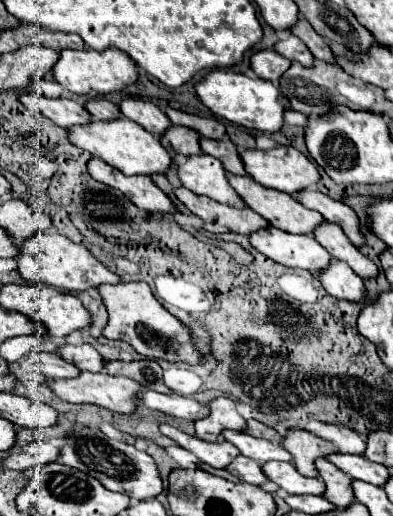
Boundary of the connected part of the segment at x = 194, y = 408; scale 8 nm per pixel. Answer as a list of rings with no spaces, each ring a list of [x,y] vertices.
[[[143,388],[143,392],[139,394],[139,400],[147,408],[155,408],[169,416],[177,416],[177,418],[185,418],[185,420],[193,420],[193,422],[199,418],[205,418],[209,414],[207,404],[177,396],[177,394],[159,394],[149,388]]]

